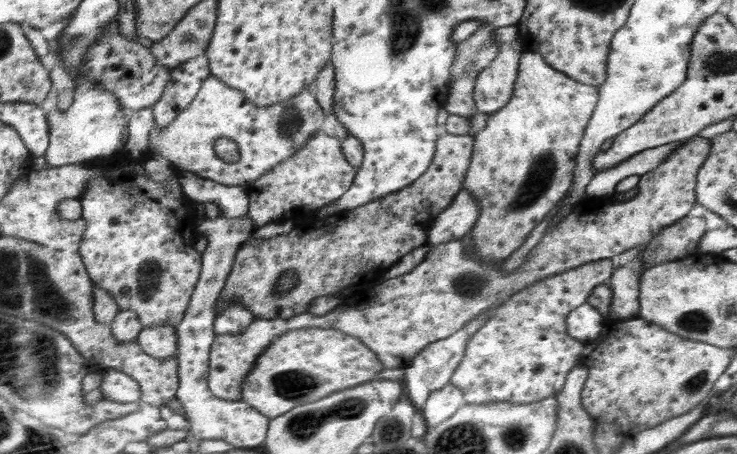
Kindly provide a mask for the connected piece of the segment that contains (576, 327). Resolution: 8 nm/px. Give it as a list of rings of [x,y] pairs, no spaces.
[[[586,302],[567,314],[567,334],[583,343],[592,342],[602,331],[605,319],[606,316]]]

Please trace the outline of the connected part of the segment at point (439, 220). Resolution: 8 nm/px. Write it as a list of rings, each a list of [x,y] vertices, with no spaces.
[[[460,189],[454,200],[436,218],[427,230],[427,242],[439,245],[460,239],[470,233],[480,214],[477,200],[470,191]]]

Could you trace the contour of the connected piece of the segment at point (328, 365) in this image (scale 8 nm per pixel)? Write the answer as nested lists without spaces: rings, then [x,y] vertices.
[[[304,329],[288,331],[284,336],[278,336],[262,351],[259,359],[256,359],[255,367],[252,367],[243,378],[239,400],[252,405],[268,418],[276,418],[292,408],[308,404],[334,392],[346,390],[356,385],[377,378],[385,368],[377,359],[376,352],[354,339],[349,334],[334,329]]]

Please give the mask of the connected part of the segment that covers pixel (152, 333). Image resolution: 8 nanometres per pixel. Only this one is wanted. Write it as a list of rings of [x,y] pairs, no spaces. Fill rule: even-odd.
[[[158,322],[138,333],[136,342],[149,356],[170,359],[177,355],[177,333],[167,322]]]

